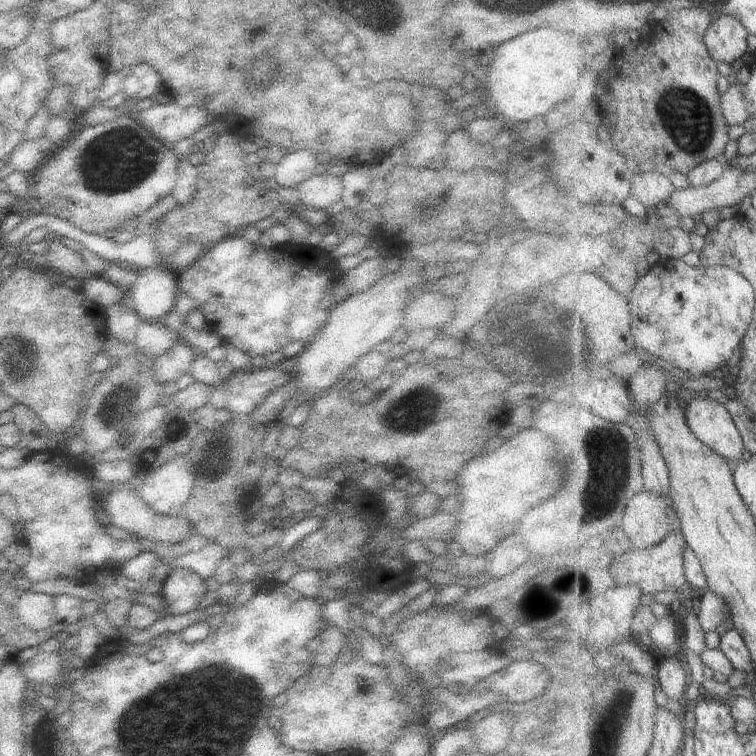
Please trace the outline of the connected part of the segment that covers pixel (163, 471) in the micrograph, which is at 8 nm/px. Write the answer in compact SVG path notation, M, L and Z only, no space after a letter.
M176 455L170 462L157 467L148 476L140 478L142 486L139 493L146 501L146 504L150 508L154 508L162 516L178 516L184 510L184 506L186 506L186 502L188 502L188 498L192 494L194 472L192 472L192 466L186 464L182 458L184 458L184 455Z

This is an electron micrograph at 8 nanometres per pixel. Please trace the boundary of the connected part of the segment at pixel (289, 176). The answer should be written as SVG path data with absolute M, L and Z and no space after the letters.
M295 150L284 155L275 166L274 180L282 187L297 189L307 178L316 173L319 163L316 153L310 150Z

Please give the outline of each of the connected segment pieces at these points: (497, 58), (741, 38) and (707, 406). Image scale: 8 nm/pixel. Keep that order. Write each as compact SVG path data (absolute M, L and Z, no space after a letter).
M546 28L516 36L494 50L494 58L492 64L488 66L488 76L486 76L486 88L490 94L489 104L496 115L501 118L504 116L512 122L528 122L534 116L544 116L560 100L560 94L564 98L566 88L572 88L572 76L580 76L580 88L582 88L584 68L586 68L586 56L582 46L582 36L580 36L580 46L572 46L572 36L566 36L564 32L556 30L552 32Z
M727 14L715 17L710 30L706 33L706 44L718 62L737 66L738 60L750 52L748 38L750 30L738 18Z
M710 396L692 398L687 415L693 431L712 450L734 465L742 462L745 438L734 420L734 414L722 402Z

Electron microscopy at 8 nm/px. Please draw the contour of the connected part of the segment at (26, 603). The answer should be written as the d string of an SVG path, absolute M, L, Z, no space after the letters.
M26 591L13 594L12 601L20 620L32 630L46 630L56 622L54 596L50 594Z

